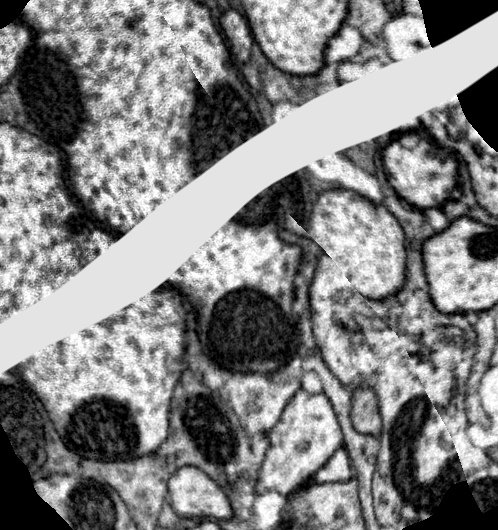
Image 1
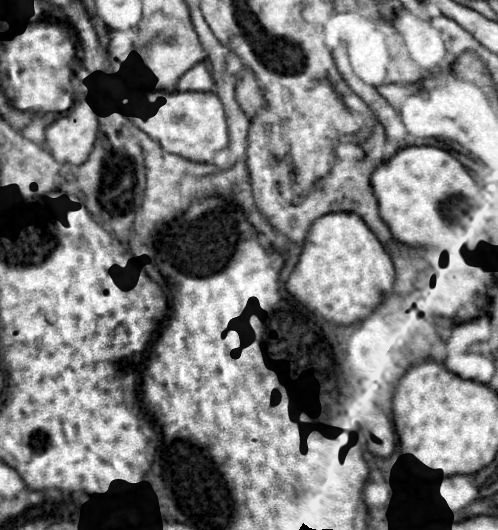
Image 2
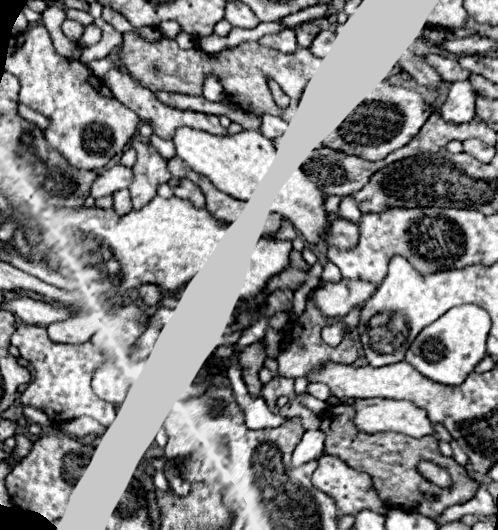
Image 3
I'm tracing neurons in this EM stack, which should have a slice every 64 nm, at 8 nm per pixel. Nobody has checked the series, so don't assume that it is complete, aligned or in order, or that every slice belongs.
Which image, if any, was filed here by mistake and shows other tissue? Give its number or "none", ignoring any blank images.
3

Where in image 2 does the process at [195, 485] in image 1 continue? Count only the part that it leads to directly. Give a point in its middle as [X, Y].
[72, 137]

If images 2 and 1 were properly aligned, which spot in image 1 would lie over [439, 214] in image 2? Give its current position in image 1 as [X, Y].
[469, 248]

